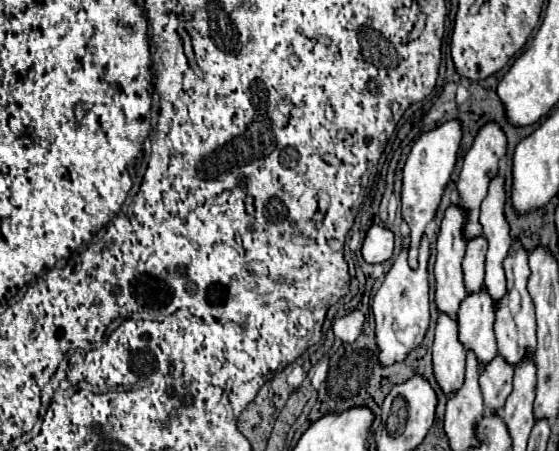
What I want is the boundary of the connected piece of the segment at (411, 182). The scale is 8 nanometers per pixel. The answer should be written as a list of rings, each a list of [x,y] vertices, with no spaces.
[[[447,121],[441,127],[423,133],[417,143],[413,145],[405,169],[403,169],[403,193],[401,193],[401,215],[403,221],[409,225],[409,267],[415,269],[417,267],[417,251],[419,251],[419,243],[425,235],[427,225],[433,221],[437,207],[441,203],[443,191],[449,183],[451,171],[455,167],[455,159],[457,159],[457,149],[459,149],[459,141],[461,141],[461,123],[459,121]]]

